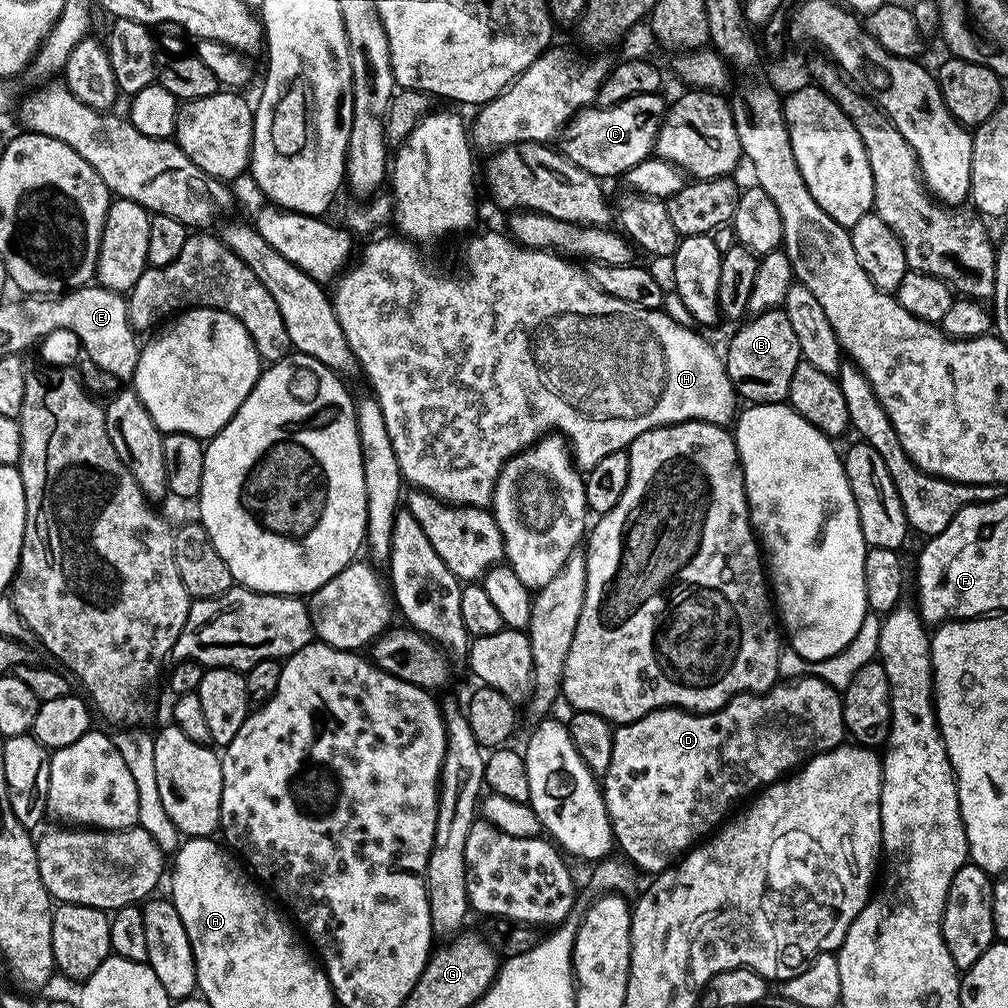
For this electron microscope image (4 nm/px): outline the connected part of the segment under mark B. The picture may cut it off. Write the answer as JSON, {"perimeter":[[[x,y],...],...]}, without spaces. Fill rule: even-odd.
{"perimeter":[[[783,307],[757,312],[737,328],[740,329],[733,334],[724,356],[724,365],[737,397],[741,401],[748,400],[744,402],[749,405],[787,401],[790,378],[794,378],[794,370],[802,363],[802,357],[798,337],[790,327],[790,318],[786,318]]]}

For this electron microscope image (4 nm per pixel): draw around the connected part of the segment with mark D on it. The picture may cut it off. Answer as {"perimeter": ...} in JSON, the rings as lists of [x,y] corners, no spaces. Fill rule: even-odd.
{"perimeter":[[[807,675],[795,682],[777,682],[763,694],[744,692],[734,696],[716,712],[660,708],[634,722],[619,725],[614,731],[610,770],[602,777],[615,847],[624,851],[623,859],[633,869],[641,868],[647,874],[655,874],[671,868],[697,841],[707,837],[743,796],[759,793],[787,777],[809,757],[845,743],[843,705],[837,689],[819,676]]]}

